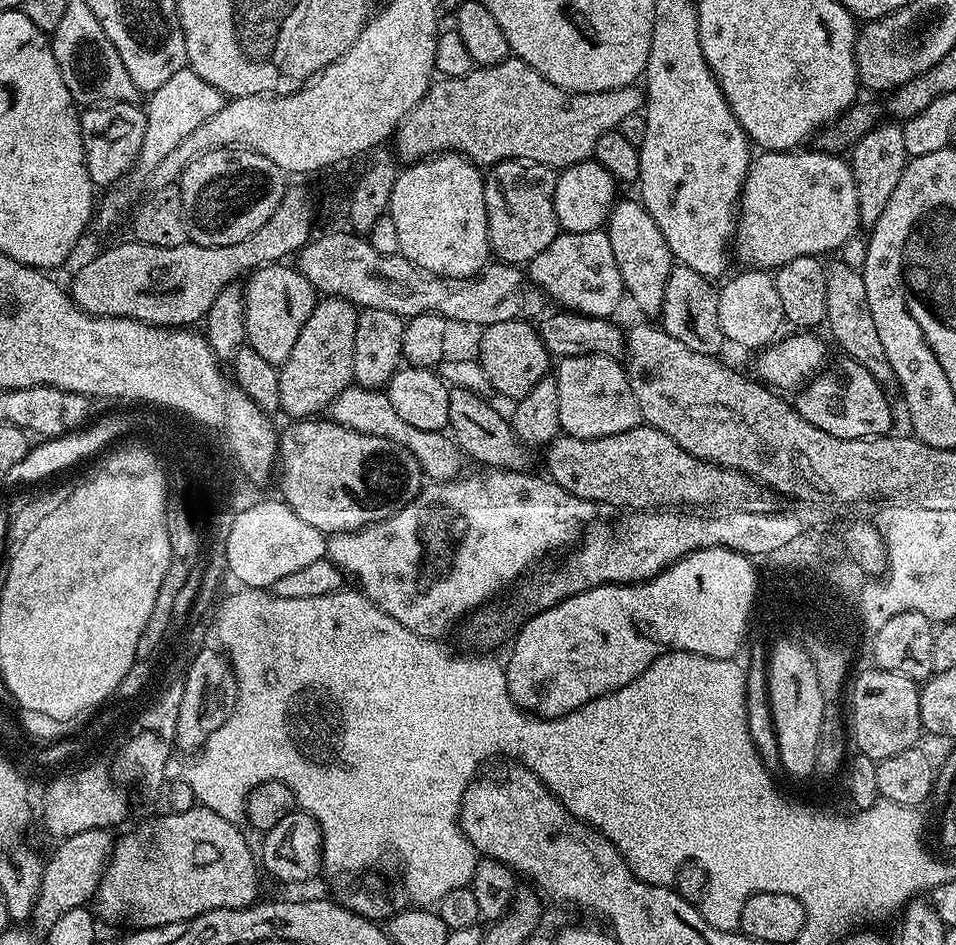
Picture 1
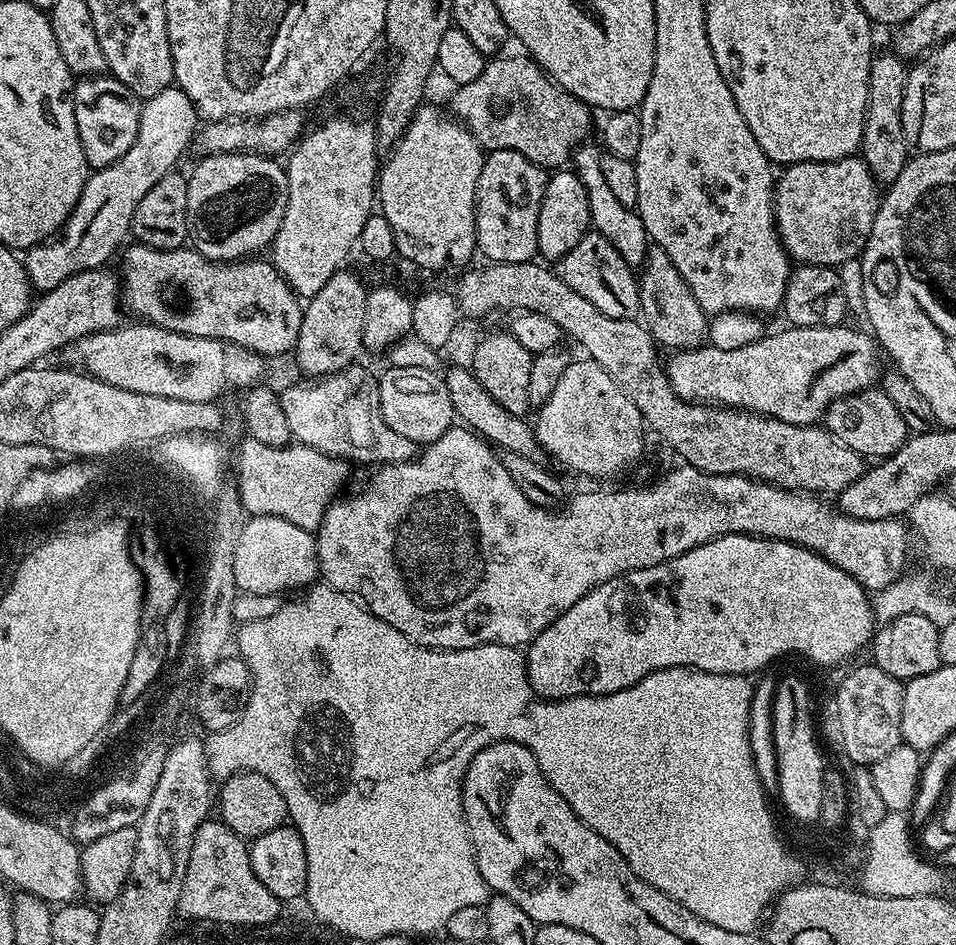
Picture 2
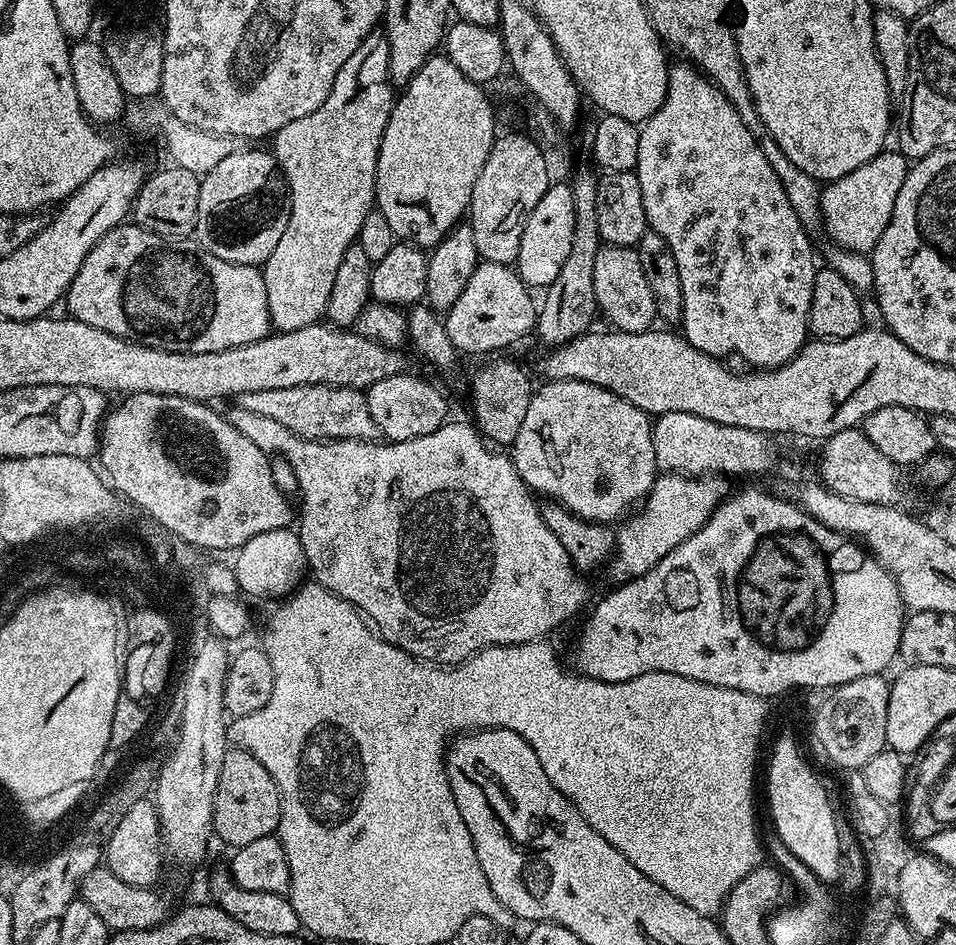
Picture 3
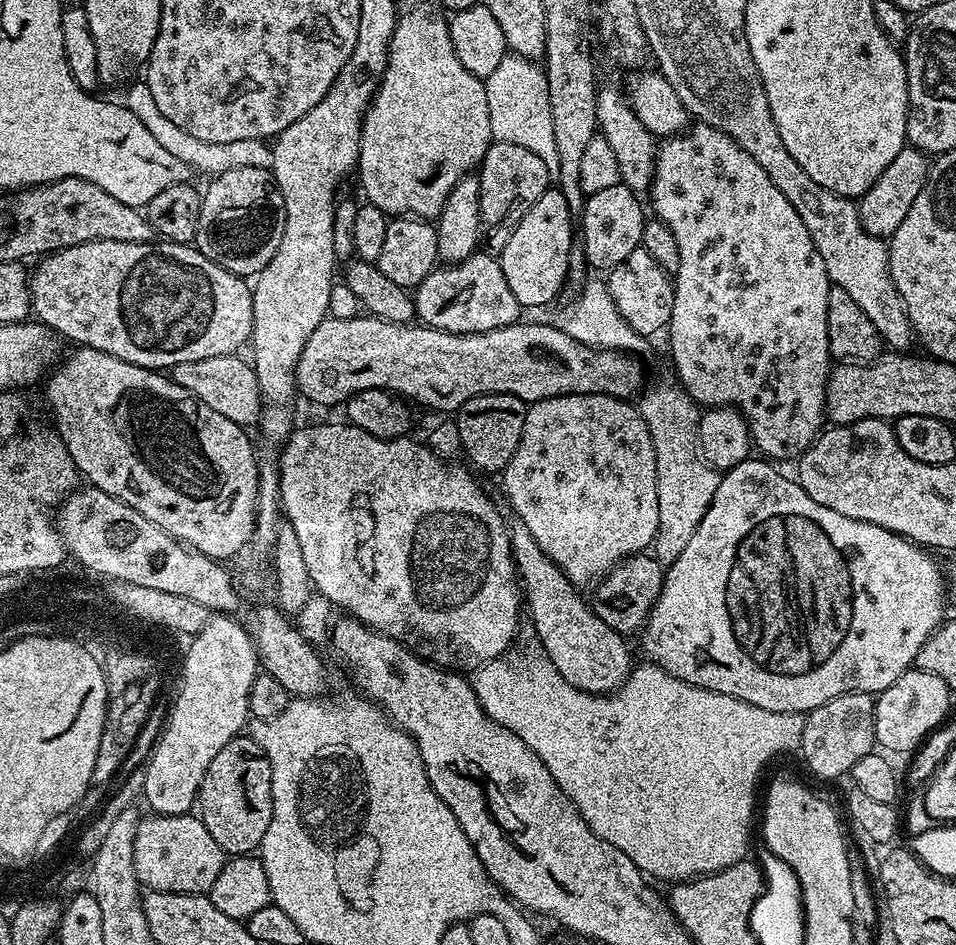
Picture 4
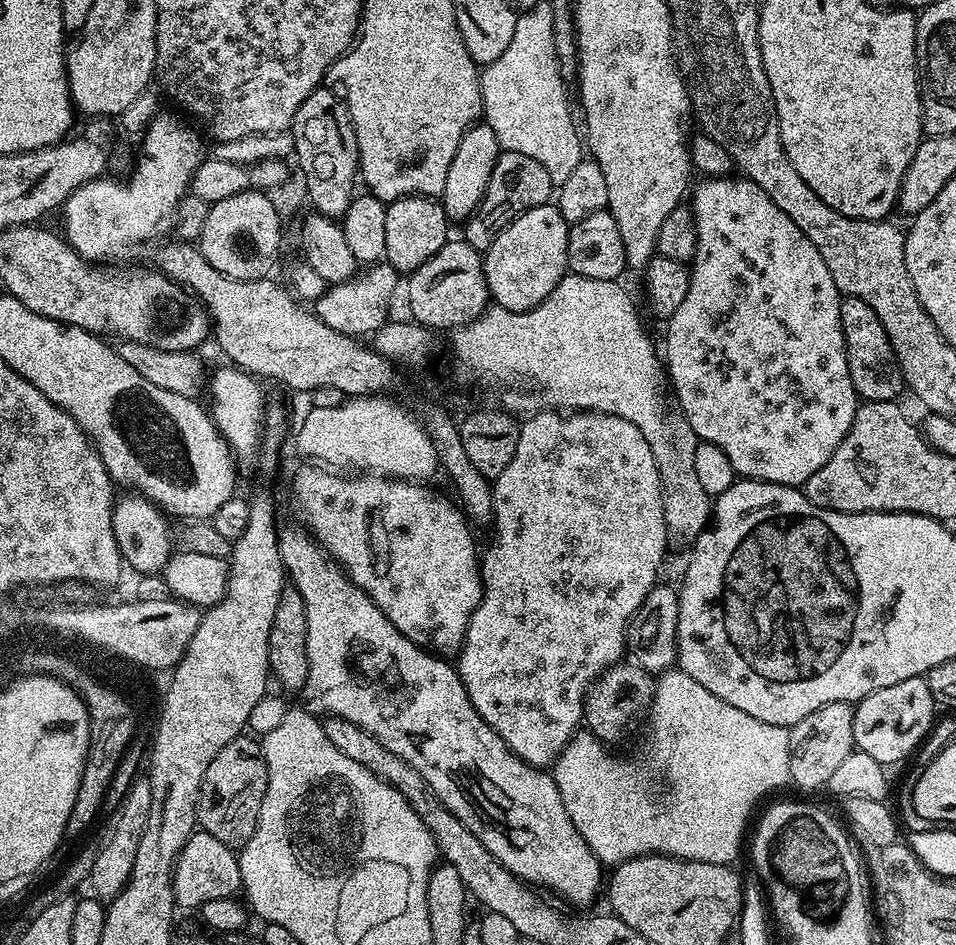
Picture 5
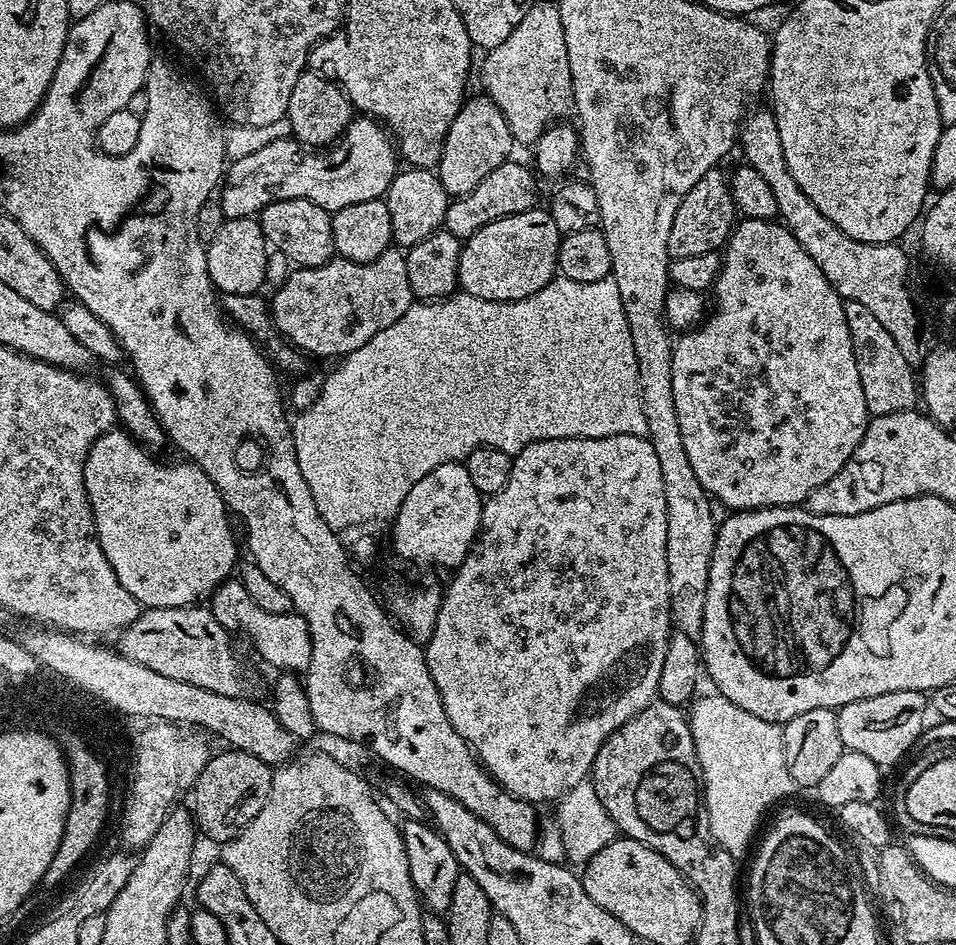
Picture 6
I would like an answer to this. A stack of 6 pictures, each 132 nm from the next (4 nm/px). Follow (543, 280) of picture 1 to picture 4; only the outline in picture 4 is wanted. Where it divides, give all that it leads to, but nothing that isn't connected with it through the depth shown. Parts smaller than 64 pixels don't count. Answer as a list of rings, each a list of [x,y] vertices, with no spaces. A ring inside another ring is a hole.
[[[638,247],[626,262],[622,262],[607,273],[606,283],[610,298],[614,298],[614,306],[618,306],[618,314],[626,318],[626,322],[639,336],[651,338],[655,332],[663,333],[670,322],[670,314],[674,314],[674,290],[676,285],[673,277],[645,248]]]

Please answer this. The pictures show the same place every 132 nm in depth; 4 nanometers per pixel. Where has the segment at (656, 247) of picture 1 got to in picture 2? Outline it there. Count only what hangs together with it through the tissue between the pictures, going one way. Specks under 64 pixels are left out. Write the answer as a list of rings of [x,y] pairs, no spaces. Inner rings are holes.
[[[592,142],[581,144],[574,153],[574,171],[586,190],[590,224],[595,231],[602,234],[602,238],[606,238],[606,242],[610,242],[610,246],[614,246],[614,250],[618,250],[618,254],[622,254],[625,262],[633,270],[636,270],[643,265],[644,259],[648,257],[650,247],[648,231],[639,212],[622,206],[622,202],[618,202],[618,198],[614,198],[610,186],[606,186],[606,178],[602,178],[601,155],[601,149],[596,149]]]

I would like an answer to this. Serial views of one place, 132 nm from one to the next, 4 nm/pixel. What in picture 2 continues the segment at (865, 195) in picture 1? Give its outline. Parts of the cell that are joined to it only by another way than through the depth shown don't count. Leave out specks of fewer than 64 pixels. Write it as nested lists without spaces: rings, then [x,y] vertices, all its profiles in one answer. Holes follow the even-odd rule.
[[[877,51],[873,55],[868,83],[866,118],[858,155],[866,162],[870,174],[880,186],[892,184],[898,178],[898,174],[902,174],[902,170],[910,159],[906,134],[902,130],[902,98],[908,81],[908,70],[909,65],[905,57],[897,56],[895,51]]]

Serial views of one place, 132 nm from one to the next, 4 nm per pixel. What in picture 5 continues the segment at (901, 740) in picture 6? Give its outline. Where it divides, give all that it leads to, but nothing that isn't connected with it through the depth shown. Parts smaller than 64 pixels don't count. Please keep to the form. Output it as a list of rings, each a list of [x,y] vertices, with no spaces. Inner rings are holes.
[[[911,676],[906,682],[894,682],[882,690],[874,690],[855,705],[854,742],[859,751],[878,758],[885,766],[896,764],[915,753],[924,744],[937,719],[938,702],[924,676]]]

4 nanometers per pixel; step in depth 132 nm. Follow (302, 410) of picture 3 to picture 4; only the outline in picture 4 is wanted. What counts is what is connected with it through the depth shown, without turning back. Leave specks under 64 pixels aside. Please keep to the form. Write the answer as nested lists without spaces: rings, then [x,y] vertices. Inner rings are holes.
[[[233,354],[218,358],[202,358],[198,362],[182,362],[174,365],[170,370],[170,379],[182,390],[190,390],[194,398],[206,402],[210,410],[215,410],[230,422],[241,426],[255,425],[260,418],[262,397],[255,367],[243,355]]]

